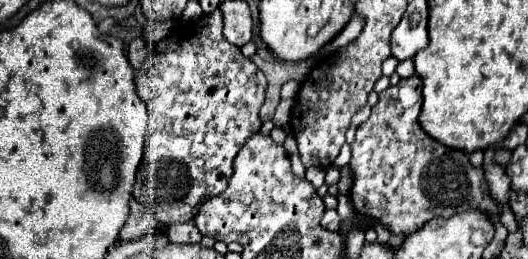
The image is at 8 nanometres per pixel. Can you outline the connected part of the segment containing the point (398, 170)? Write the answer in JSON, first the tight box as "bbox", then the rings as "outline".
{"bbox":[349,78,497,234],"outline":[[[401,78],[397,86],[389,86],[379,94],[379,102],[371,108],[369,120],[357,128],[349,162],[355,178],[349,196],[355,210],[379,220],[393,234],[411,234],[437,216],[449,218],[469,210],[469,206],[495,216],[497,204],[489,196],[483,168],[473,168],[465,152],[443,144],[437,150],[437,142],[417,122],[419,110],[421,78]]]}

